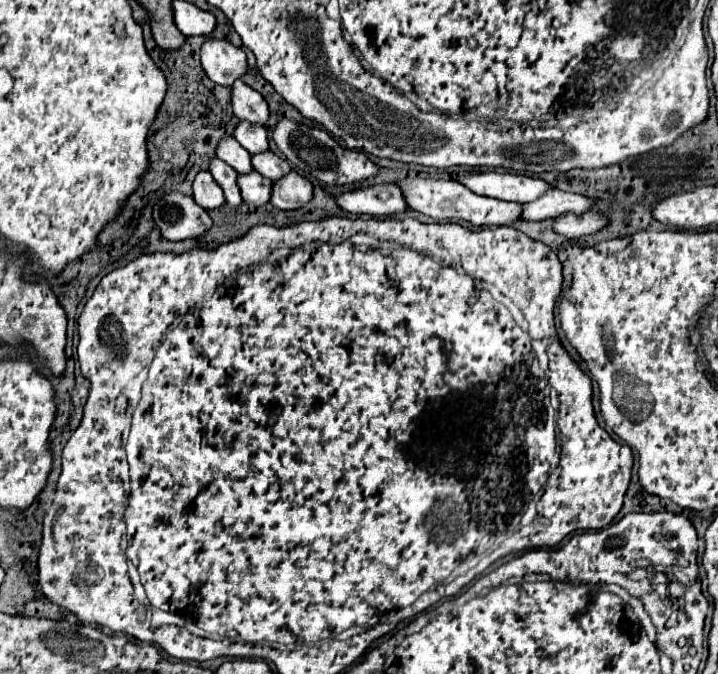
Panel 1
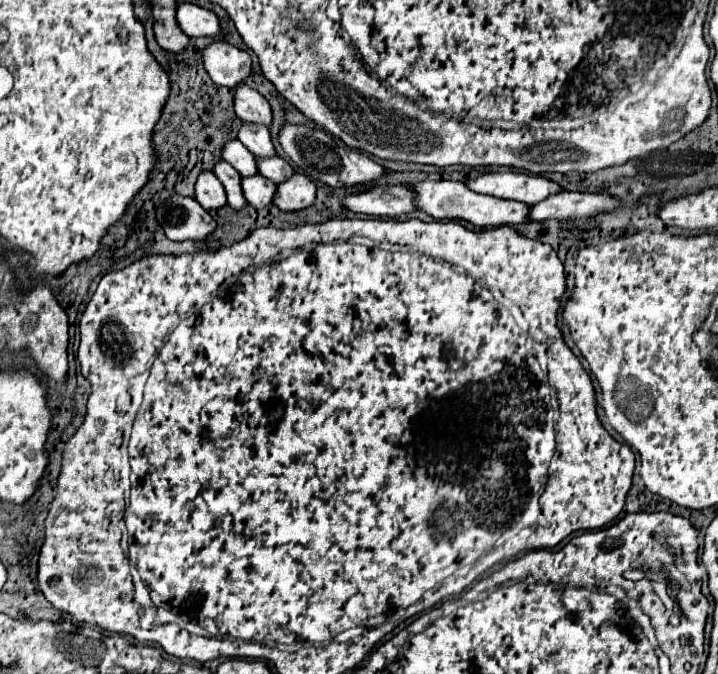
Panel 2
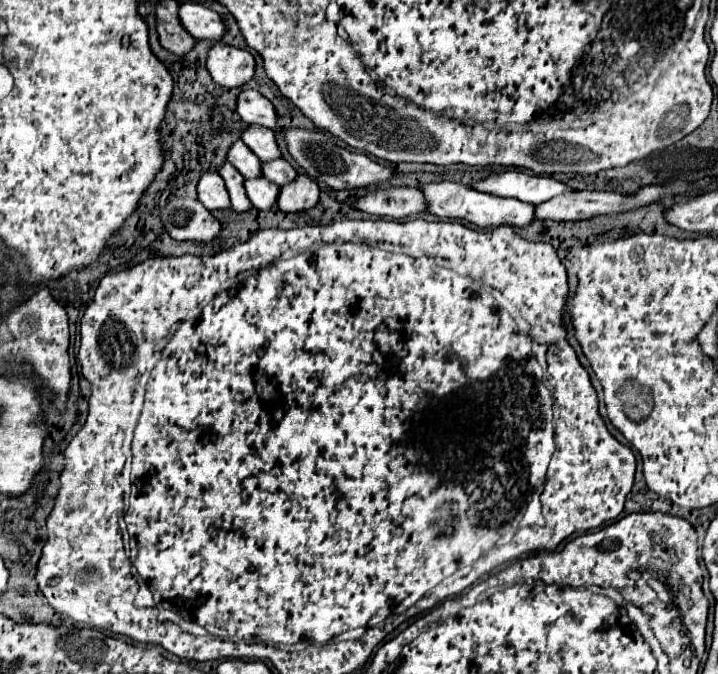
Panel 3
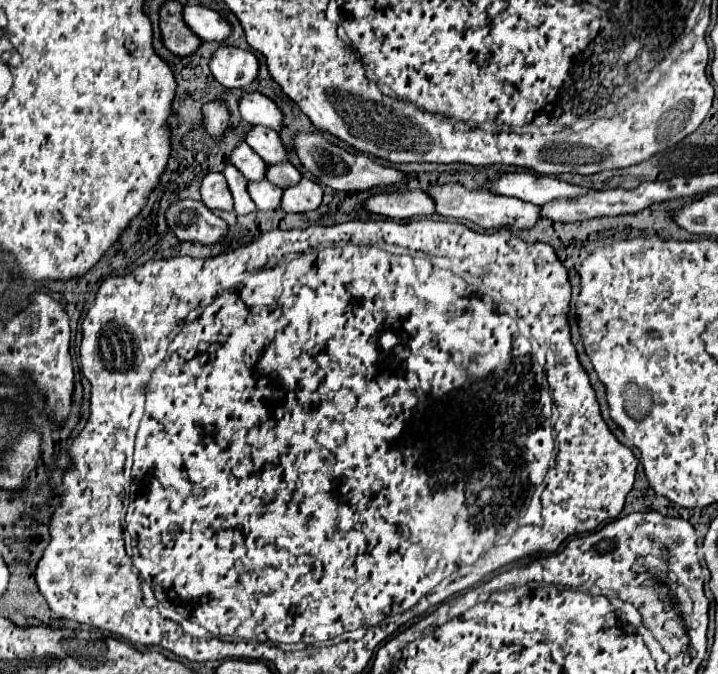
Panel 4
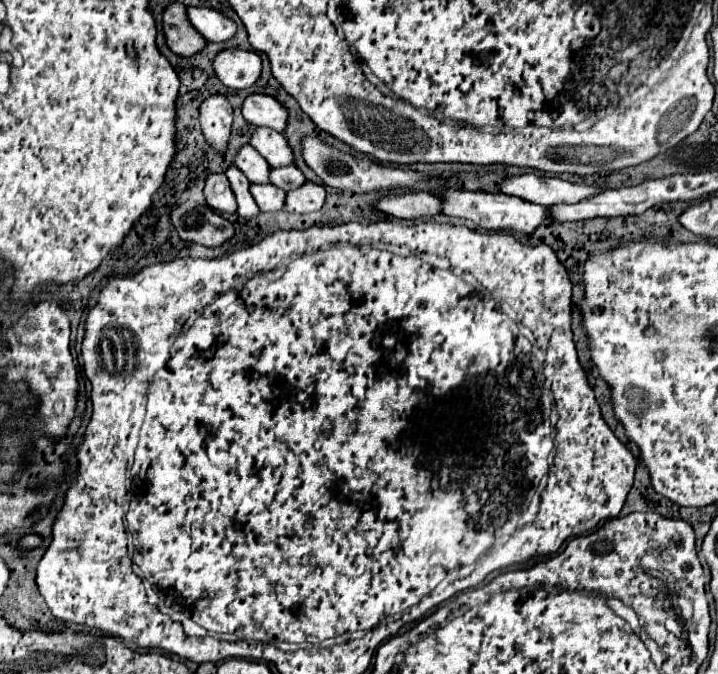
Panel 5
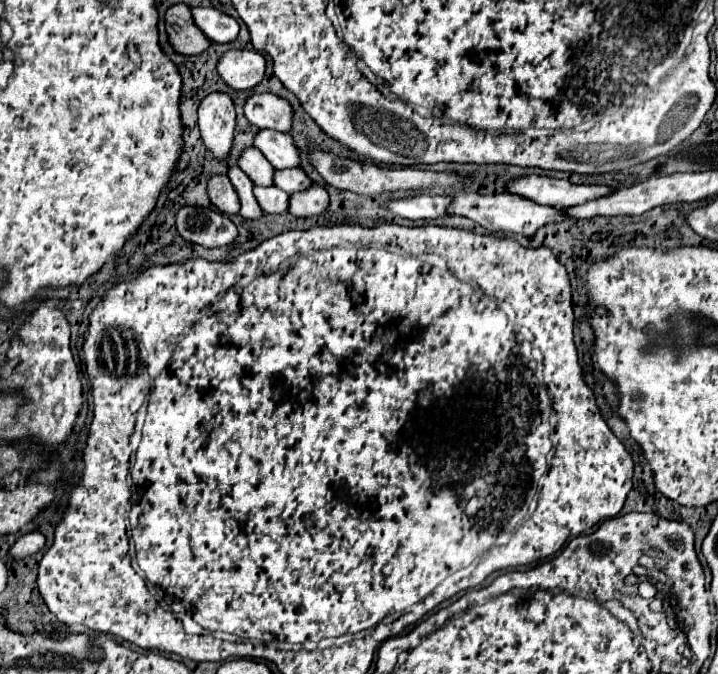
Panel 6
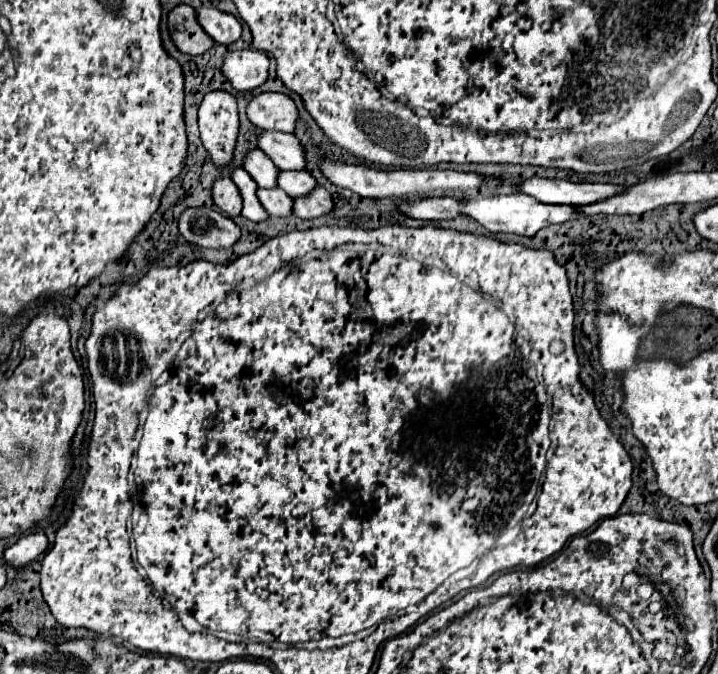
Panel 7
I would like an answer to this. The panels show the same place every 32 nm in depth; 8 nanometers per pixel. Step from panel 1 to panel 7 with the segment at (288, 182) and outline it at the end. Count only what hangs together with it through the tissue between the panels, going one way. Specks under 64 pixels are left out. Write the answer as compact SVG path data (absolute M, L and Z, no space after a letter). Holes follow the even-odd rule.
M314 188L308 196L296 196L292 204L292 214L298 218L318 218L332 210L332 196L322 188Z

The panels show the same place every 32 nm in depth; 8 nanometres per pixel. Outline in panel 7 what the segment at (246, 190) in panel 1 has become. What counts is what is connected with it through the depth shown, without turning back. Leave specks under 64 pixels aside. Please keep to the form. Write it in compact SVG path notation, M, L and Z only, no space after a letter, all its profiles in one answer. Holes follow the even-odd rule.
M258 188L256 196L270 216L290 216L292 198L280 188Z

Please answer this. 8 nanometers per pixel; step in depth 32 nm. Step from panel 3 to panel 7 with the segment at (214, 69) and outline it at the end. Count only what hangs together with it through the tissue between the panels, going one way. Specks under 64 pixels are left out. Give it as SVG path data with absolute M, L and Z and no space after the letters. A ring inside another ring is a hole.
M258 50L230 52L222 62L222 74L234 90L252 90L268 78L268 58Z

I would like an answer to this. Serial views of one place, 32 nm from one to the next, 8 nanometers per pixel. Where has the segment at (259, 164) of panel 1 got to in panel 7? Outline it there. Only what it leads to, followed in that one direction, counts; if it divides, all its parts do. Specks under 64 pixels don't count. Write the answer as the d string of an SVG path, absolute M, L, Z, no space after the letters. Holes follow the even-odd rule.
M300 170L300 172L280 172L280 176L278 176L278 188L282 188L292 198L304 196L310 190L314 190L316 186L318 186L316 180L304 170Z

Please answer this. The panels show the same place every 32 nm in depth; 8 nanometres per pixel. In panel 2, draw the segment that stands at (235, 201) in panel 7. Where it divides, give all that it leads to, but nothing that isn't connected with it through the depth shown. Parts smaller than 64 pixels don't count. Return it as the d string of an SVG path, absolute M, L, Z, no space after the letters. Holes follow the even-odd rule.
M200 172L194 184L194 198L204 210L218 210L226 206L226 192L212 172Z

